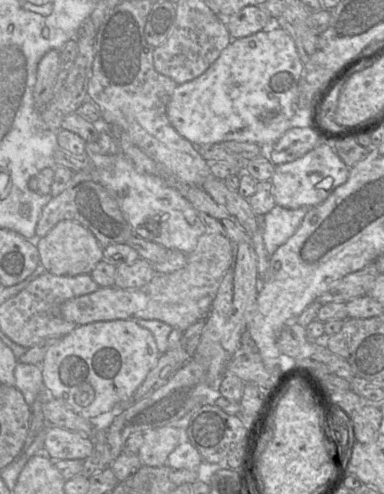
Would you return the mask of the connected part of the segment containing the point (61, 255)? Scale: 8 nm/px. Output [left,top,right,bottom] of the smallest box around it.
[37,220,103,276]

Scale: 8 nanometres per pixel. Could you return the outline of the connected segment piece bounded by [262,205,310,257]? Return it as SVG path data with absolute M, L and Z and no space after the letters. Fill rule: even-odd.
M275 205L263 216L262 237L269 257L298 229L310 207L288 209Z

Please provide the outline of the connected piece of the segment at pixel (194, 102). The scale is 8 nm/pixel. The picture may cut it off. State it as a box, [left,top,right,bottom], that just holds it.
[168,28,303,147]

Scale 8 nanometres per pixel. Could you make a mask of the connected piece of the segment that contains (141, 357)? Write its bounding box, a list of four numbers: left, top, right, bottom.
[41,320,160,419]

